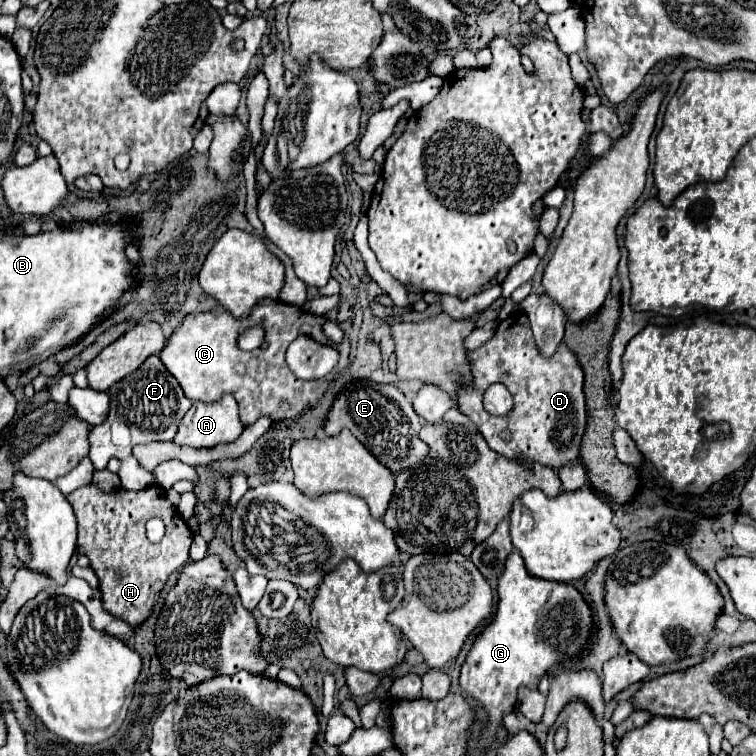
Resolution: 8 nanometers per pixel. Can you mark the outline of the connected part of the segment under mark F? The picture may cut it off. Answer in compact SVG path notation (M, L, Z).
M149 356L139 370L113 384L107 392L111 398L109 416L101 426L93 426L89 434L89 458L93 460L95 470L101 470L107 468L109 458L119 456L121 468L118 475L121 478L121 487L127 490L142 490L154 483L154 476L136 460L132 452L133 447L145 442L171 442L177 434L179 422L191 408L191 400L185 398L179 382L167 372L159 356Z

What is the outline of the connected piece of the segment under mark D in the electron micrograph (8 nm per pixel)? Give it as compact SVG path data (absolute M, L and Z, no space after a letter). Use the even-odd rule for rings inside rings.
M519 310L501 320L495 336L471 352L471 372L475 384L461 390L459 408L473 420L491 450L519 464L543 464L553 470L579 458L587 418L583 370L565 344L557 348L555 356L541 356L535 348L525 312ZM493 382L503 382L515 400L509 416L489 416L483 410L483 390Z

